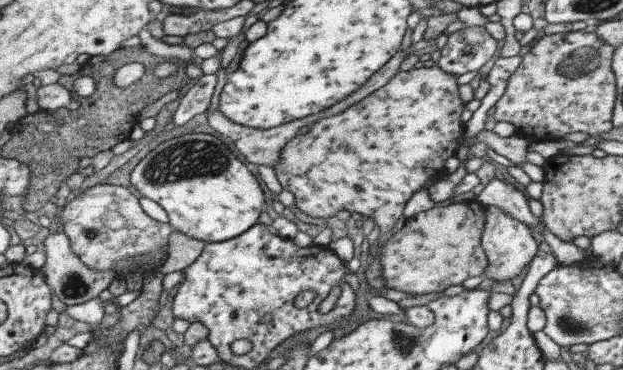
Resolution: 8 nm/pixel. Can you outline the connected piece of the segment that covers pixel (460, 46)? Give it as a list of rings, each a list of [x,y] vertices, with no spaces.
[[[482,26],[458,29],[446,41],[436,65],[457,76],[480,69],[492,57],[496,43]]]

